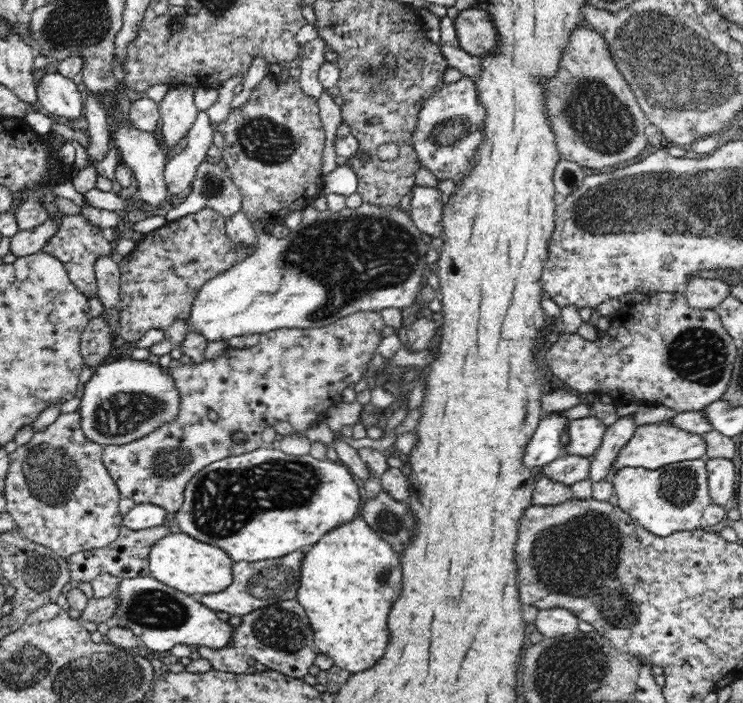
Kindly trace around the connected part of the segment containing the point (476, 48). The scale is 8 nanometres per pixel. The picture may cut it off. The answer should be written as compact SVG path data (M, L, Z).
M472 6L459 12L454 26L460 47L470 55L482 58L498 50L496 26L485 10Z

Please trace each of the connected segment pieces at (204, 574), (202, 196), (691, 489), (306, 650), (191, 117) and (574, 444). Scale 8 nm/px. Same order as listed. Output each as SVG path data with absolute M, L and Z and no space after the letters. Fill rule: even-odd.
M184 532L158 540L149 555L151 577L188 595L205 595L223 591L232 584L235 561L223 549L205 544Z
M207 159L199 165L191 188L179 200L176 200L175 206L166 213L165 218L170 221L176 220L186 215L196 214L202 208L211 208L229 217L241 210L241 204L242 195L223 163L220 160Z
M704 458L667 464L656 470L628 466L614 473L610 481L614 493L618 495L619 508L655 536L668 537L674 532L699 529L705 509L713 504Z
M288 599L279 603L257 608L241 617L241 622L233 626L234 636L226 648L212 649L198 647L198 654L211 664L211 668L220 672L244 674L248 670L248 660L261 662L272 669L292 678L302 679L308 674L308 668L314 664L320 653L314 640L305 608L298 599Z
M192 85L170 86L162 102L158 104L162 126L157 134L166 148L176 147L178 141L187 136L192 128L199 111L194 101L196 90Z
M595 416L568 422L570 441L563 454L592 457L599 448L607 426Z

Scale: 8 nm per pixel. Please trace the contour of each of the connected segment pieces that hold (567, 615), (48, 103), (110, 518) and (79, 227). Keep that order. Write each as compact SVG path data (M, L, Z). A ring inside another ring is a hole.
M566 608L539 611L534 623L536 631L545 638L557 638L578 631L578 617Z
M46 73L37 85L40 106L54 116L64 116L75 121L77 127L83 125L82 94L73 80L60 73Z
M79 412L60 413L60 416L43 431L35 431L32 439L9 454L5 476L6 512L17 523L22 536L38 545L50 548L61 558L76 552L103 548L118 539L123 528L119 514L122 498L114 479L104 466L104 446L88 440L81 429Z
M49 192L41 198L41 202L43 202L49 218L57 216L57 222L59 222L56 234L53 234L52 238L47 240L41 251L51 254L54 258L62 262L69 274L70 280L84 297L90 301L91 298L97 296L96 260L100 256L109 256L111 250L114 249L114 244L104 239L101 233L102 229L88 222L84 215L62 213L56 207L56 202L54 202L54 198L56 197L54 193Z

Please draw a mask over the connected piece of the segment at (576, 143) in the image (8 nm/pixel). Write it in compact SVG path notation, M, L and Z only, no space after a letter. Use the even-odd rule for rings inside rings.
M584 24L583 26L579 26L577 30L574 30L569 37L568 47L565 51L565 54L562 56L560 64L560 71L556 76L552 76L552 78L548 78L549 80L543 84L545 88L547 88L547 94L545 95L545 104L546 104L546 112L548 117L548 123L550 123L550 128L554 131L556 148L559 150L559 155L562 159L574 162L578 164L582 168L590 168L590 169L602 169L609 168L616 164L620 164L629 160L635 159L639 154L641 154L646 148L647 144L653 139L646 135L644 128L646 128L646 115L642 110L642 107L639 105L638 100L628 82L624 81L624 77L622 73L619 71L616 64L613 62L612 55L610 55L610 50L608 49L608 45L606 45L606 40L602 37L598 32L592 30L590 26Z

